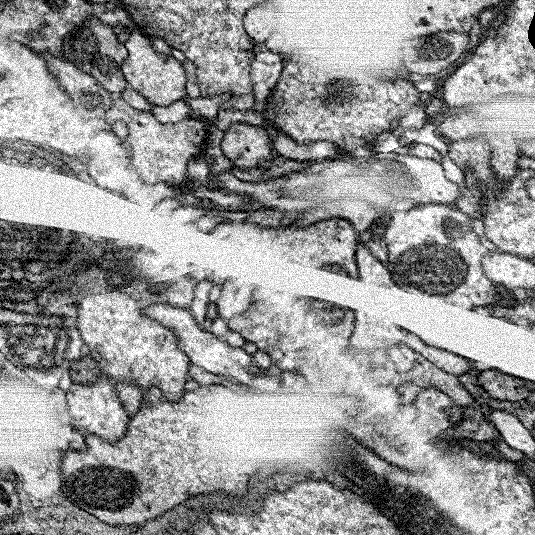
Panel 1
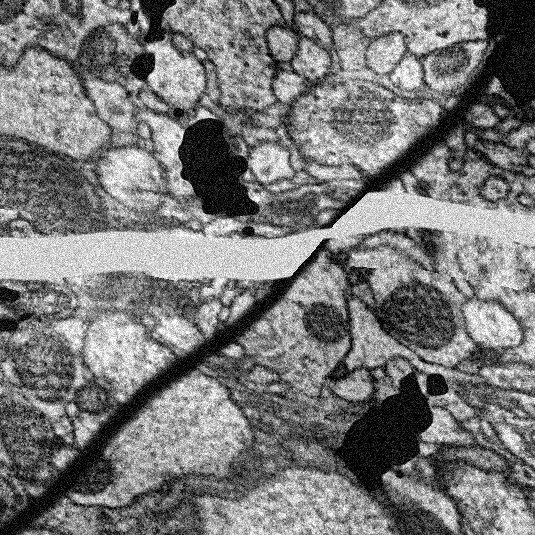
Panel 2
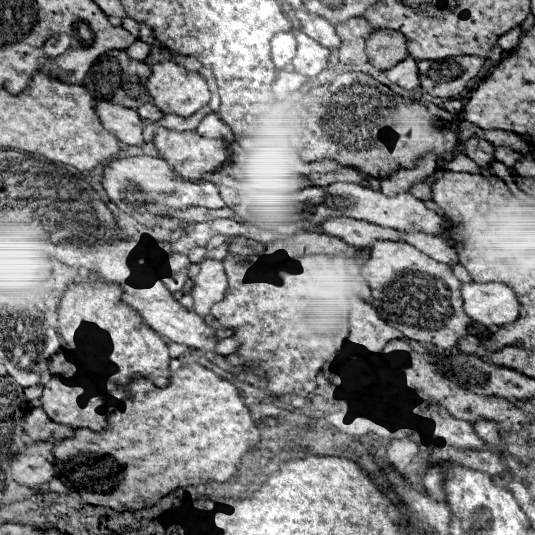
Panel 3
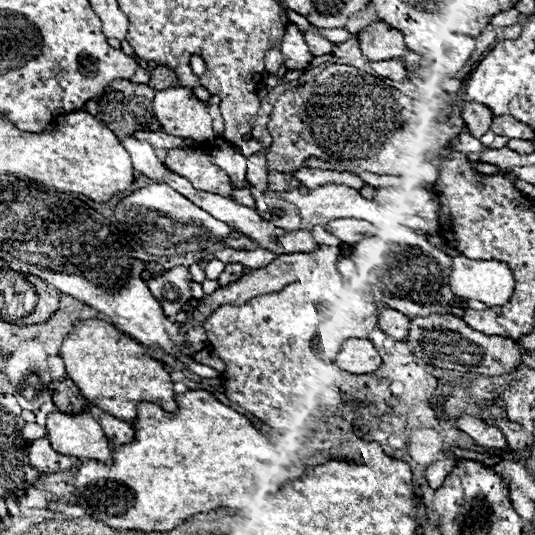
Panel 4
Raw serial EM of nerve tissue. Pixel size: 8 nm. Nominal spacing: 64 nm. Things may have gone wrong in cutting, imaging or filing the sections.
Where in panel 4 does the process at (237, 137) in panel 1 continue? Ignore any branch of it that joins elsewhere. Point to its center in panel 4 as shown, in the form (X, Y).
(256, 168)

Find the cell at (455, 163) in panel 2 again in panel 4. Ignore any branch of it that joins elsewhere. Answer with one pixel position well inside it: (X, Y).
(478, 118)

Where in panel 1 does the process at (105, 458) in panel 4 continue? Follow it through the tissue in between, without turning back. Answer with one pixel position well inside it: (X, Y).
(97, 410)

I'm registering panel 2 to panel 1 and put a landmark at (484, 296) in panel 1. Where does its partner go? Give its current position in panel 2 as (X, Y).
(470, 353)

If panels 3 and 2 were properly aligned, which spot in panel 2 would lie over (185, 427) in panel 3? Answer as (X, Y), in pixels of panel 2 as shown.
(180, 427)

